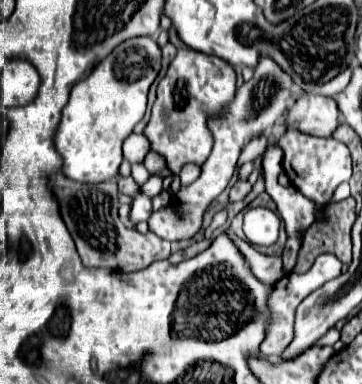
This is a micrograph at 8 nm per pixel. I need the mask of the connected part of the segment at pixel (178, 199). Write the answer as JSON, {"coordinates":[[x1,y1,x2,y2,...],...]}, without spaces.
{"coordinates":[[260,56,254,76,240,86,240,94,236,92,234,100,224,110,220,110,220,114,208,116,208,128,212,132,214,146,212,146,208,160,202,164,202,174,192,184,180,186,180,190,174,194,176,204,168,204,166,208,152,212,148,224,156,236,170,240,170,242,178,242,178,240,190,240,194,238,194,234,198,234,206,208,228,186,242,148,252,138,266,134,288,110,292,86,294,86,292,78,272,58]]}

